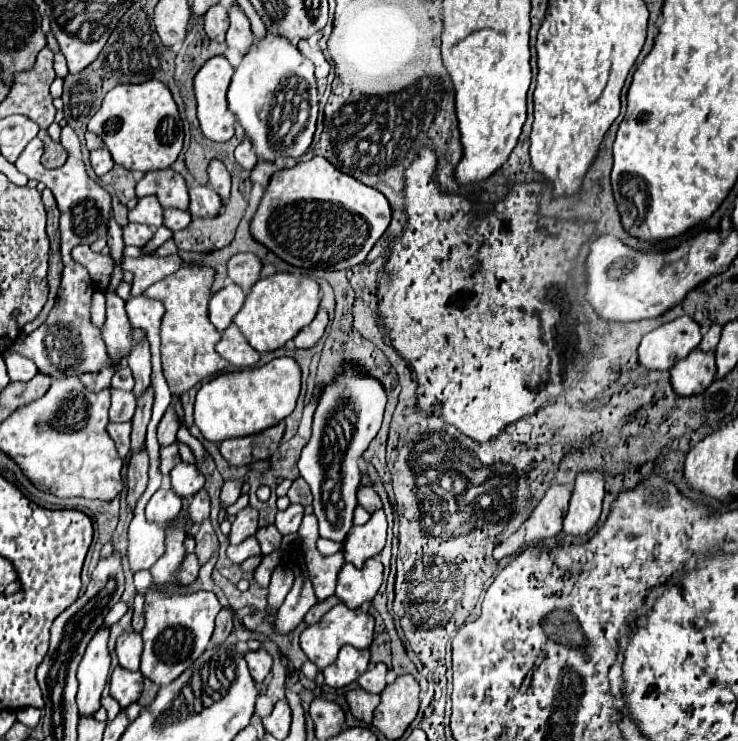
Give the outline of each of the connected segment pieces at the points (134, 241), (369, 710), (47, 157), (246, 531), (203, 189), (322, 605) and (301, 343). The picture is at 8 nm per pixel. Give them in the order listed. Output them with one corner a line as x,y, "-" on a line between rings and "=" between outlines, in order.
129,223
123,229
123,241
125,245
135,245
135,247
145,247
153,239
153,229
149,225
139,225
139,223
=
351,689
345,693
345,699
347,699
347,705
349,705
353,717
359,721
365,721
369,725
373,711
379,705
379,695
371,695
363,689
=
39,131
39,135
37,135
37,137
45,141
43,165
47,165
47,167
59,167
59,165
63,165
65,157
67,157
67,153
65,153
65,151
59,151
61,147
59,147
57,143
53,143
53,141
47,137
47,131
=
245,507
243,511
237,513
237,517
233,521
233,527
231,527
231,533
229,533
229,543
239,545
247,537
255,535
257,529
259,529
259,525
257,525
257,511
253,507
=
197,185
193,189
189,189
189,197
191,197
191,205
189,211
193,217
201,217
201,219
213,219
221,213
223,209
223,201
221,197
209,187
209,185
=
327,597
327,599
323,599
323,601
317,601
317,603
313,605
313,609
309,609
309,613
303,617
305,625
313,625
313,623
317,623
317,621
325,615
325,611
329,611
331,607
335,607
337,603
339,603
337,597
=
319,311
317,313
317,317
293,339
293,343
295,343
295,347
297,349
307,349
307,347
313,347
319,339
321,339
321,335
323,335
323,331
325,331
325,327
327,327
327,311

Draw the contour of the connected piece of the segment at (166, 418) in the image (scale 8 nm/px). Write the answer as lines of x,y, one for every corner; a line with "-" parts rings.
167,409
157,428
157,440
159,444
161,446
168,446
171,443
175,443
177,429
179,429
179,421
177,421
175,409

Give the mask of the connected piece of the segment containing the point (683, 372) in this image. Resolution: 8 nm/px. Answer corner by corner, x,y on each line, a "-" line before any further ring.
701,349
691,351
671,369
671,387
681,397
703,393
715,379
715,355

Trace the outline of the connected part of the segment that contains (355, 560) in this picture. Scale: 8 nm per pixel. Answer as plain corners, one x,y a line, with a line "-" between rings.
377,509
371,513
371,519
365,525
359,525
349,531
349,537
343,541
343,555
347,563
353,563
355,567
361,567
363,561
369,557
375,557
385,547
385,533
387,533
387,521
383,509

